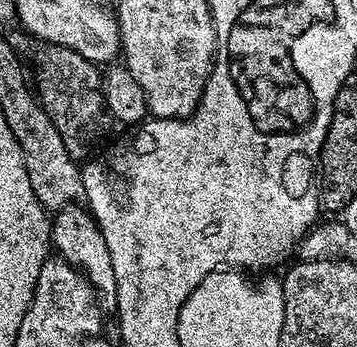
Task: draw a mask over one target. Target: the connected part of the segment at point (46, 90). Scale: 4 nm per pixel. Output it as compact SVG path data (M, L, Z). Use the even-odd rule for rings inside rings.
M45 43L42 49L44 52L36 56L36 80L40 83L38 99L58 130L64 149L72 155L73 160L87 161L93 155L92 147L99 142L100 131L104 128L106 96L101 91L102 72L96 69L99 67L93 61L72 48Z

